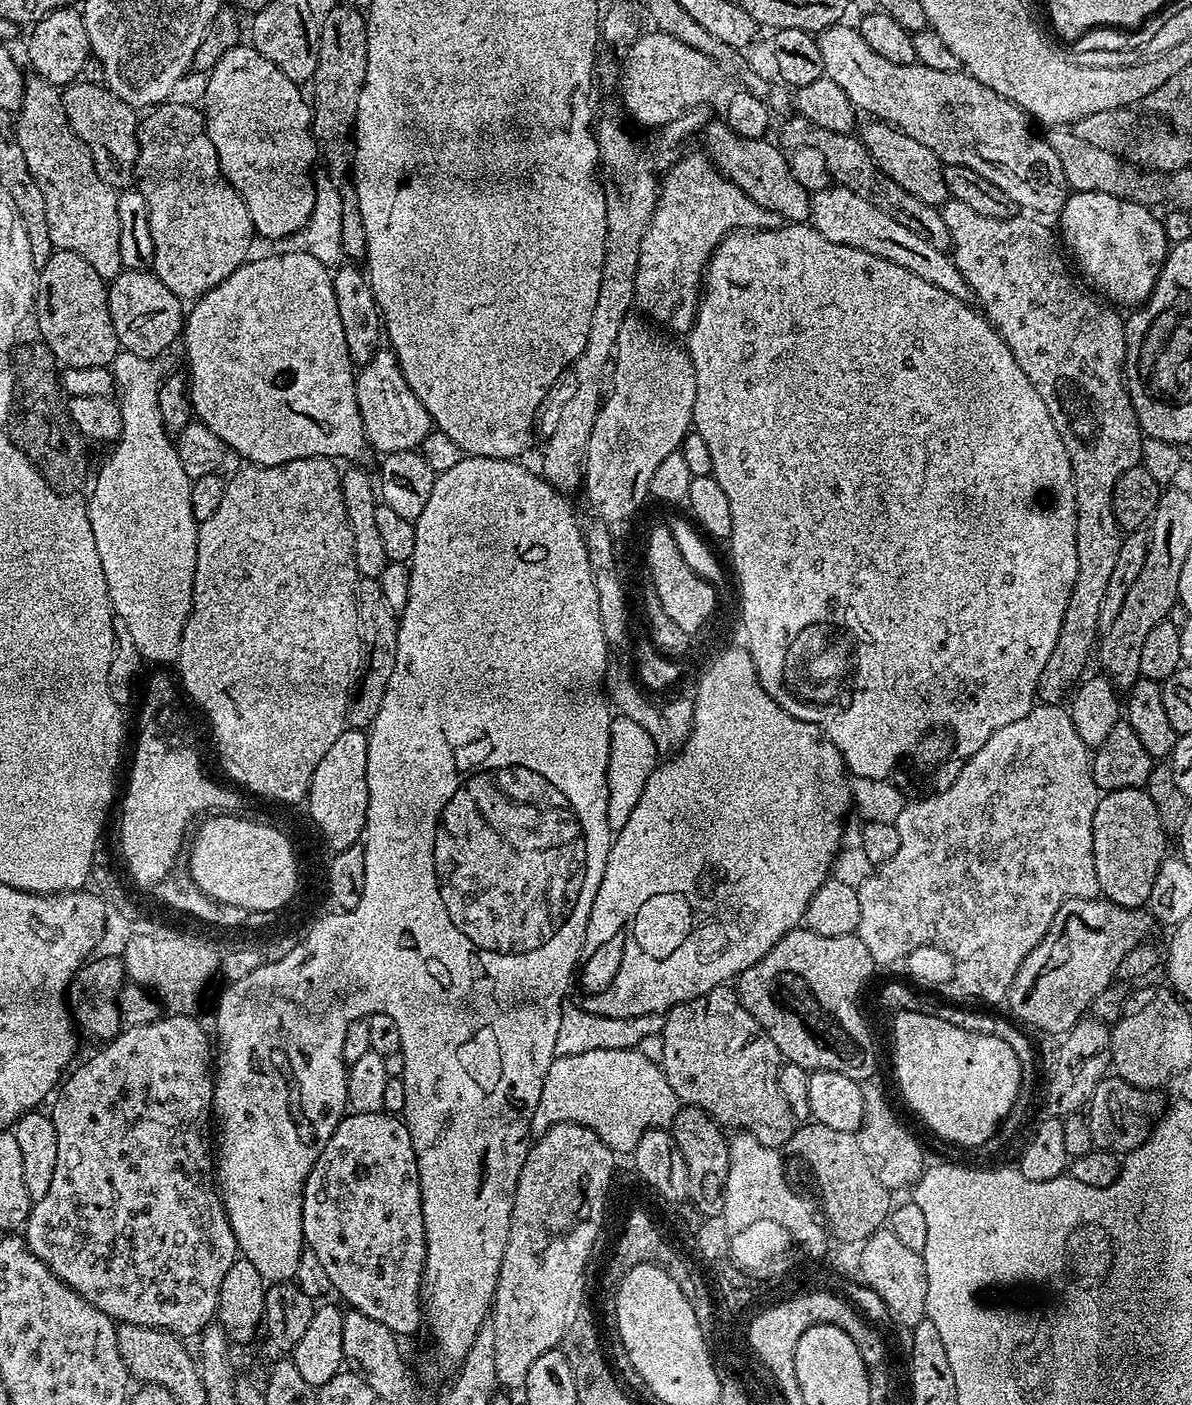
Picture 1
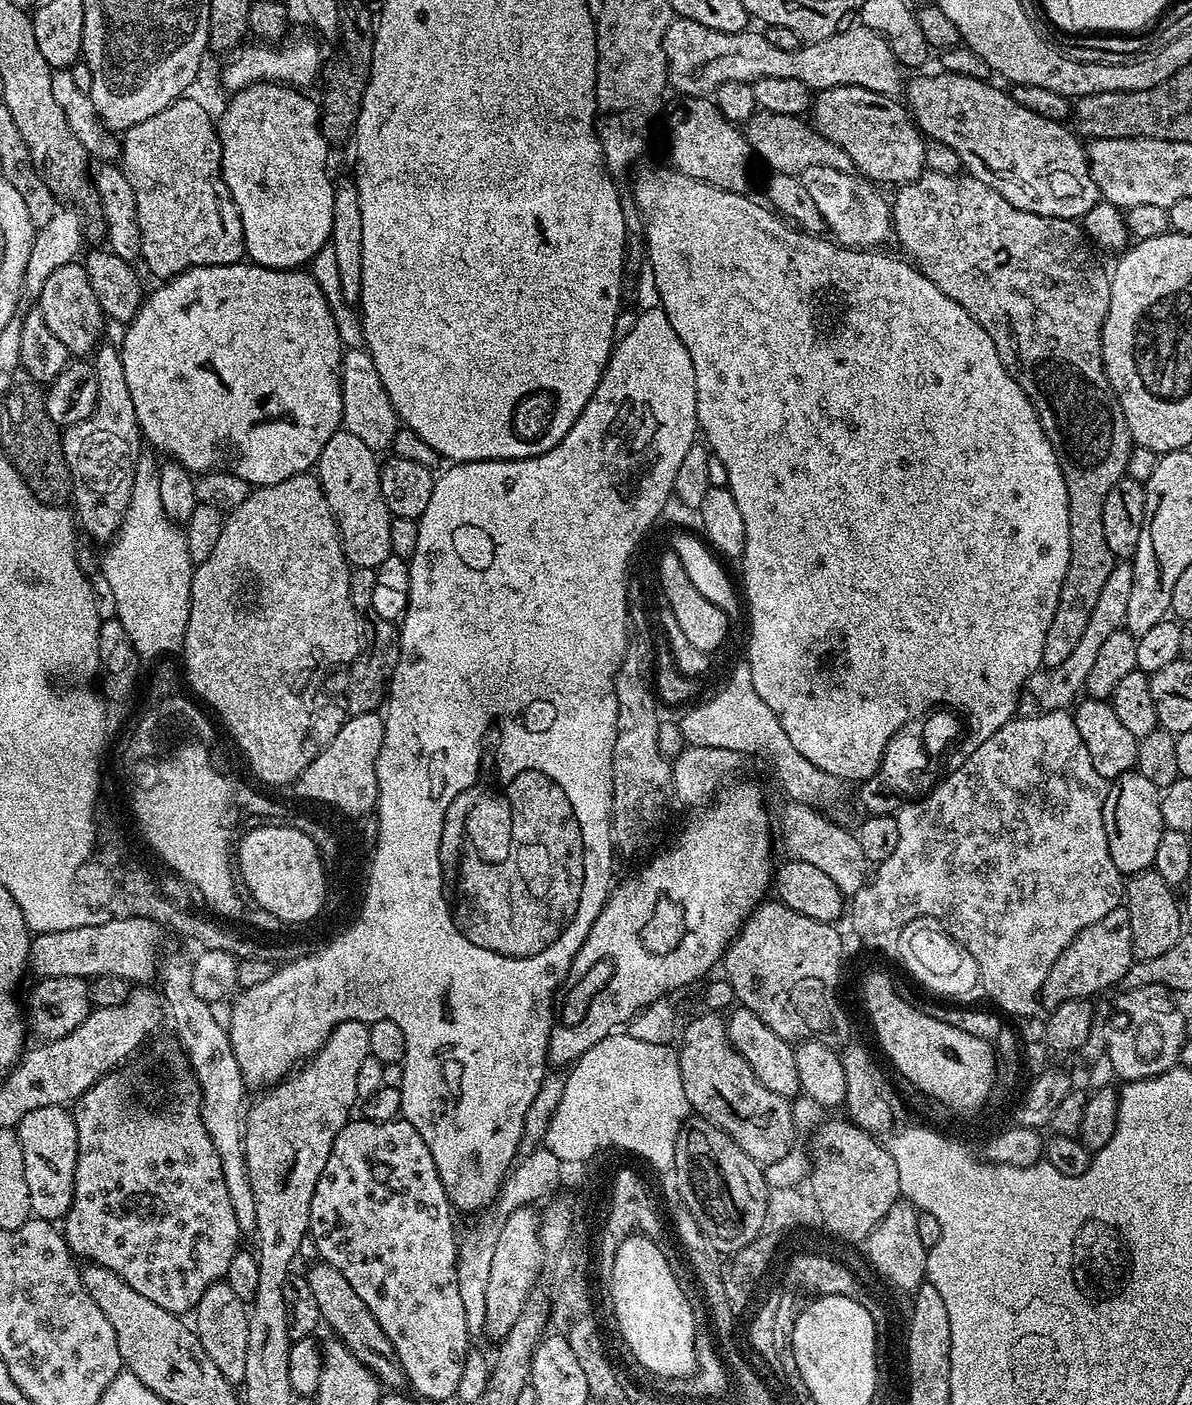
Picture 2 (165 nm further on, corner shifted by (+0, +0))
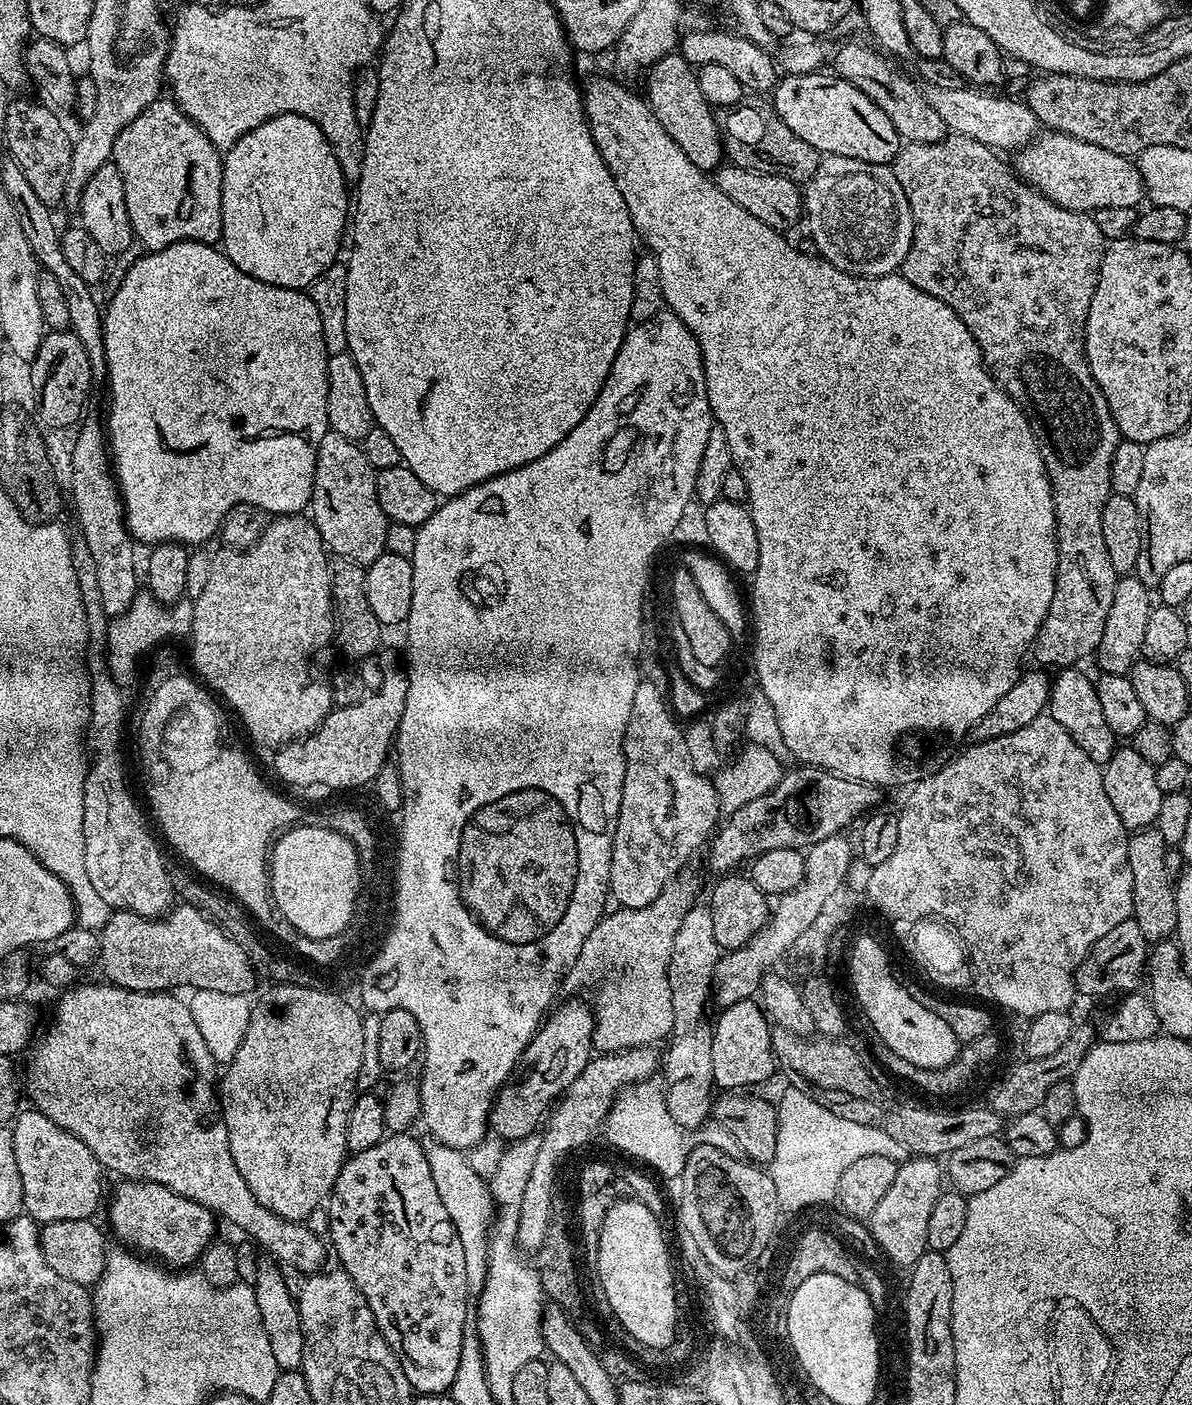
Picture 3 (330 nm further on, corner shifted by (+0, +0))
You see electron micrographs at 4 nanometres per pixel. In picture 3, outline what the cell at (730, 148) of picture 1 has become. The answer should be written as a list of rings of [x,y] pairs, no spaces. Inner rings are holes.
[[[669,54],[647,69],[647,76],[646,99],[658,122],[662,122],[662,130],[666,130],[666,134],[678,142],[678,150],[682,150],[682,154],[686,154],[686,158],[690,158],[698,170],[715,173],[726,156],[722,128],[712,105],[706,102],[706,98],[702,98],[696,68],[684,56]]]

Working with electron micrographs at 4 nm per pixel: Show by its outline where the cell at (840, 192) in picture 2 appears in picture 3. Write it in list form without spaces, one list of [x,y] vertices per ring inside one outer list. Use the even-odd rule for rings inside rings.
[[[825,155],[818,170],[814,170],[814,178],[803,185],[802,195],[804,216],[806,224],[808,220],[808,232],[816,243],[815,251],[834,266],[838,266],[838,270],[855,276],[890,276],[903,269],[904,259],[906,254],[910,254],[914,238],[914,218],[910,202],[889,165]]]

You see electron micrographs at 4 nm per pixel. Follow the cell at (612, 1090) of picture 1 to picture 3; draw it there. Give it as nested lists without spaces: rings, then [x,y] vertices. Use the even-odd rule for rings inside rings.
[[[649,1078],[633,1084],[624,1089],[616,1101],[612,1103],[612,1108],[602,1125],[603,1135],[608,1135],[608,1140],[616,1148],[621,1148],[624,1152],[629,1152],[632,1156],[637,1156],[644,1164],[649,1164],[656,1172],[661,1172],[667,1178],[679,1177],[684,1170],[684,1160],[688,1156],[689,1145],[684,1144],[685,1129],[680,1127],[678,1122],[670,1114],[666,1106],[663,1087],[655,1079]]]

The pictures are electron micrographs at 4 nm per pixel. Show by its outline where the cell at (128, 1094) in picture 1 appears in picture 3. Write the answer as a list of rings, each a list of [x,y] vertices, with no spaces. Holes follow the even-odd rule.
[[[126,1179],[119,1183],[112,1192],[112,1205],[108,1208],[112,1232],[120,1239],[117,1241],[172,1270],[195,1265],[215,1237],[212,1235],[218,1220],[212,1211],[161,1184]]]

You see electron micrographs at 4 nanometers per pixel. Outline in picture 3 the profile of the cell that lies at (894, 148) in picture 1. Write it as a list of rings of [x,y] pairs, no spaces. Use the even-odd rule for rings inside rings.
[[[824,70],[806,74],[788,74],[777,83],[771,93],[771,107],[794,130],[802,142],[810,142],[821,154],[858,158],[871,164],[891,165],[902,147],[894,122],[858,86],[841,80],[835,74],[827,76]]]

